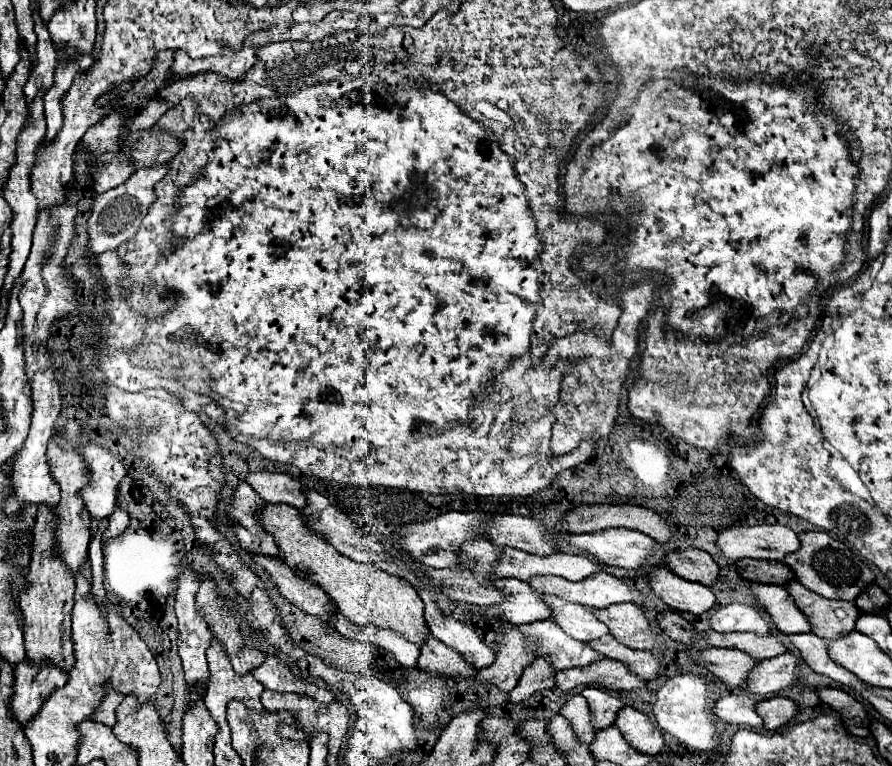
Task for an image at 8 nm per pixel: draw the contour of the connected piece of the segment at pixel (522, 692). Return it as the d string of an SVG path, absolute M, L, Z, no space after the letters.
M536 658L532 664L528 664L518 680L518 686L510 692L508 700L512 704L520 704L528 700L536 690L554 688L554 672L550 664L544 658Z

